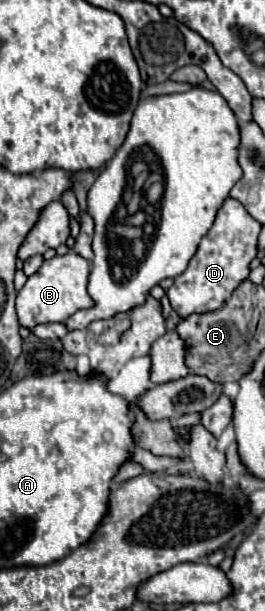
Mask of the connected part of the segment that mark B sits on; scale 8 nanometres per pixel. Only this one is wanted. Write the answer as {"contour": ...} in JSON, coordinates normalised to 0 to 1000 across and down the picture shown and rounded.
{"contour":[[[279,411],[166,427],[158,437],[128,450],[113,450],[91,470],[60,480],[68,529],[121,542],[136,532],[249,525],[294,506],[340,502],[347,489],[325,476],[332,450],[340,450],[340,430],[317,421],[294,421]]]}

